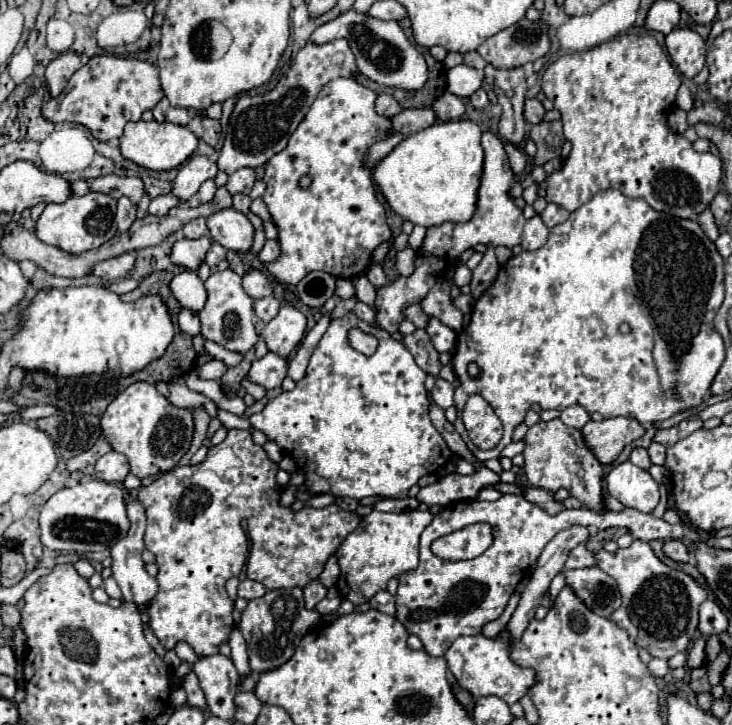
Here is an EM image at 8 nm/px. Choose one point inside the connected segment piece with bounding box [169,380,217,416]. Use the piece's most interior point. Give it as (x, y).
(181, 396)

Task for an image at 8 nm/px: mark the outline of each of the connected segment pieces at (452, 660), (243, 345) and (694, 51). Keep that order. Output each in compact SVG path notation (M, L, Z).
M501 630L497 636L487 638L485 634L461 636L445 652L447 666L455 680L473 694L473 698L497 696L507 704L519 702L533 684L537 684L537 672L533 668L523 668L511 660L511 634Z
M231 268L219 272L215 270L209 280L205 282L205 290L207 290L207 304L205 308L199 312L199 320L201 320L201 334L205 340L213 340L219 346L245 354L247 350L251 350L255 346L255 342L259 340L255 324L253 324L253 300L245 294L243 286L241 286L241 276L235 274Z
M675 28L665 36L665 46L669 57L687 78L695 78L705 66L707 46L705 40L691 28Z

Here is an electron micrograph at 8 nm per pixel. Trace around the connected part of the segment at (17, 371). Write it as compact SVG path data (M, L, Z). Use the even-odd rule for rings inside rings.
M13 368L13 372L9 374L9 388L13 394L17 394L21 390L21 380L25 378L25 370L23 368Z

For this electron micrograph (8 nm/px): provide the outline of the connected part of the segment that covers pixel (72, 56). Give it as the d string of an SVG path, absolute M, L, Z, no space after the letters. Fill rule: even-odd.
M63 52L57 58L53 58L47 66L45 80L51 96L59 96L61 90L67 86L69 78L81 68L81 58L77 52Z

